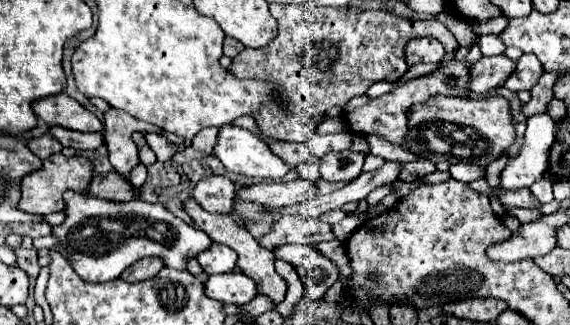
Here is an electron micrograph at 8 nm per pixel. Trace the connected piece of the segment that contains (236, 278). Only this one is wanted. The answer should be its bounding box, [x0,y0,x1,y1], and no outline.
[206,271,258,305]

